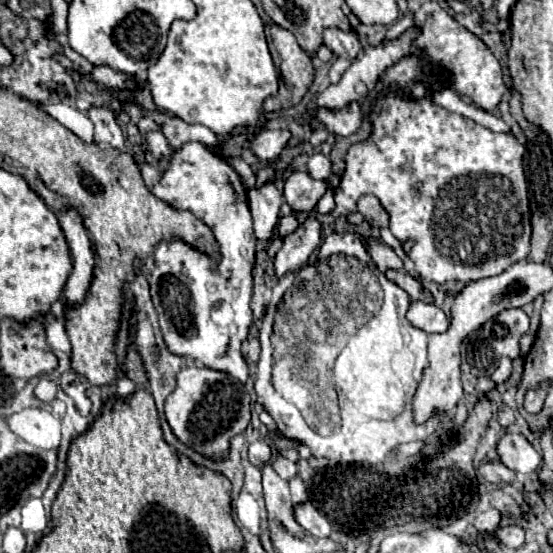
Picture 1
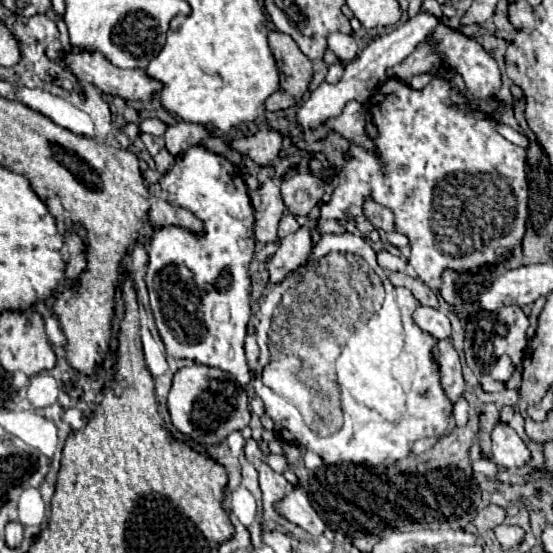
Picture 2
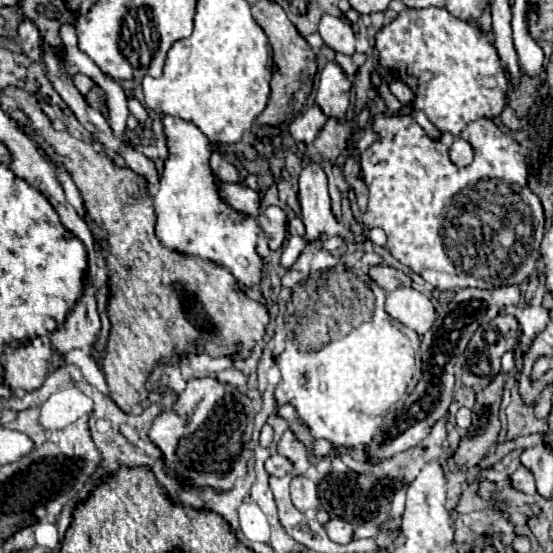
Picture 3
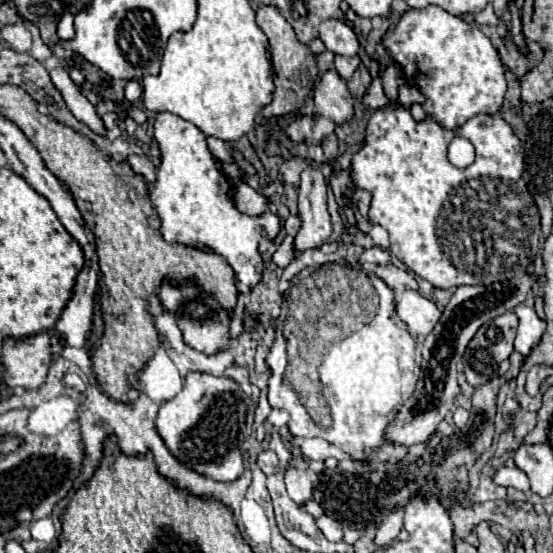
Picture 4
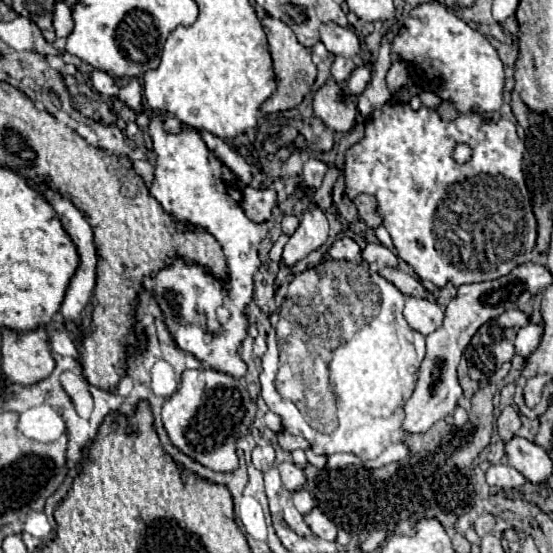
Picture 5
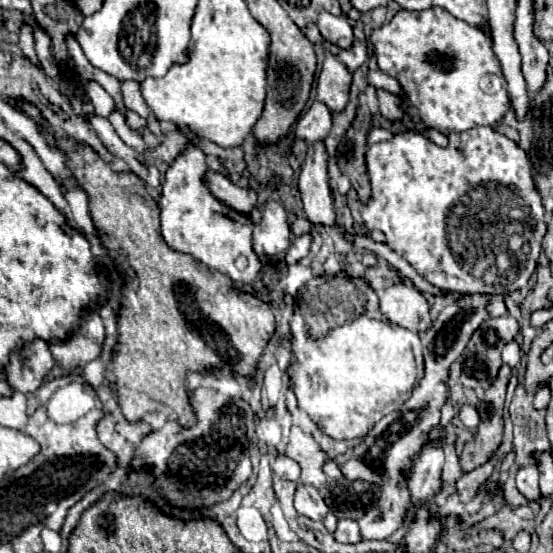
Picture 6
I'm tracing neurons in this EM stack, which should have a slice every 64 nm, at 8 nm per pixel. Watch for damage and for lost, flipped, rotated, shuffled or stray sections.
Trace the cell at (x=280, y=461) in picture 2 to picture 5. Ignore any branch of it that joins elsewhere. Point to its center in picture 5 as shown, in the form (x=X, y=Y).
(x=294, y=477)

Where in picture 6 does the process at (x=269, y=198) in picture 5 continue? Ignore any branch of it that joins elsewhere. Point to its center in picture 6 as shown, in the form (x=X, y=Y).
(x=243, y=200)

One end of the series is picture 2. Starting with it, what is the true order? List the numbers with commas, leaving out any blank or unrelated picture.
2, 1, 5, 4, 3, 6

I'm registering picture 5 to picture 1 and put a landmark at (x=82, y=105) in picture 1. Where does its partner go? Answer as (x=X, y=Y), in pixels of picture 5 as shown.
(x=82, y=105)

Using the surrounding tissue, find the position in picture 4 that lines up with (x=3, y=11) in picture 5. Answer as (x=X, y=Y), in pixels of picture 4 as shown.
(x=3, y=11)

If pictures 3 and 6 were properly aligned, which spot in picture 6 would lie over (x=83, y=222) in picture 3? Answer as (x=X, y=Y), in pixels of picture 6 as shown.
(x=83, y=222)

